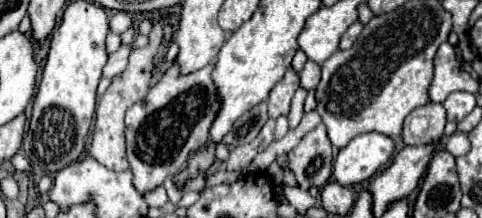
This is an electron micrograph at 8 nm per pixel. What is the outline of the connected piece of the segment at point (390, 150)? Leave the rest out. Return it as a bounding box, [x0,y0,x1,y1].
[334,133,396,185]

